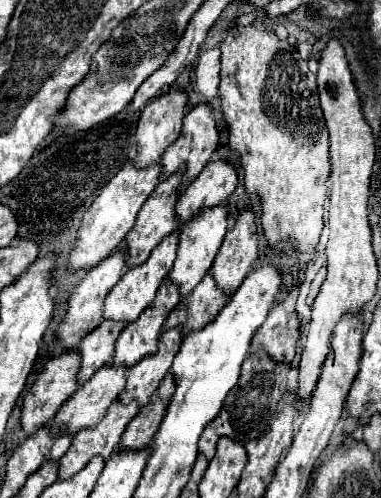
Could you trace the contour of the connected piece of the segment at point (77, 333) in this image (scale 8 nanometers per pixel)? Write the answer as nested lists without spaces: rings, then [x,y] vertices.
[[[116,250],[112,256],[104,258],[102,262],[98,262],[98,266],[94,266],[94,268],[90,268],[86,272],[86,276],[82,278],[82,282],[76,286],[76,290],[72,292],[72,296],[68,300],[66,318],[62,320],[62,324],[56,330],[56,336],[62,340],[64,348],[76,348],[78,342],[104,320],[102,312],[104,312],[106,294],[114,288],[114,284],[120,280],[120,276],[126,270],[128,270],[128,266],[126,266],[126,250]]]

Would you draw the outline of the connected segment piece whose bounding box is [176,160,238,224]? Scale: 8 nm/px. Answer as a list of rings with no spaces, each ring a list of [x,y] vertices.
[[[216,160],[208,162],[200,176],[190,182],[180,194],[180,200],[176,204],[176,214],[180,218],[180,224],[188,222],[202,206],[216,206],[220,202],[226,202],[226,198],[236,190],[238,186],[238,174],[234,164],[228,160]]]

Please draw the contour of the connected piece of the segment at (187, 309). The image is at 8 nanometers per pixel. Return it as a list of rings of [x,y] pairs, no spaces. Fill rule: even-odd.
[[[206,274],[206,278],[202,278],[202,282],[194,288],[194,294],[190,294],[190,298],[182,298],[180,304],[168,314],[164,330],[174,326],[182,326],[182,334],[200,330],[218,314],[226,302],[228,296],[212,280],[212,274]]]

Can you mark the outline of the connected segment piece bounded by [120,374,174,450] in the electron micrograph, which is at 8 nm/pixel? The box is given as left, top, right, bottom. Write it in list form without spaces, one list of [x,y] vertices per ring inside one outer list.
[[[170,374],[164,376],[160,388],[150,398],[148,406],[142,406],[142,410],[132,418],[126,432],[122,434],[120,448],[124,450],[140,450],[142,446],[148,446],[158,432],[158,426],[166,414],[166,406],[170,404],[170,394],[174,394],[174,378]]]

